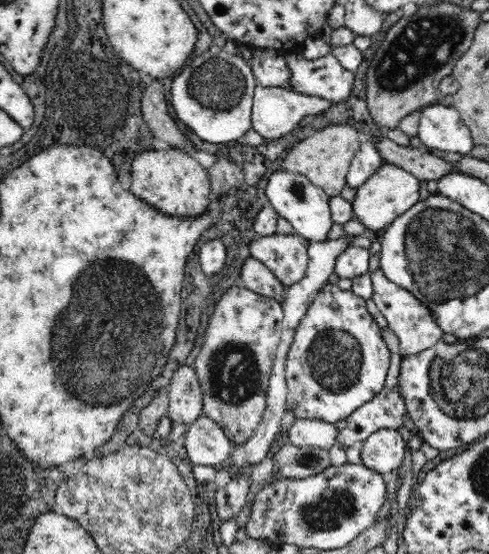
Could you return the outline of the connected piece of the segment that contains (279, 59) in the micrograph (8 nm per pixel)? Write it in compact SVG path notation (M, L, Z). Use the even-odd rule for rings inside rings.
M251 49L251 69L257 85L263 87L287 87L291 71L285 55L277 55L273 49Z

